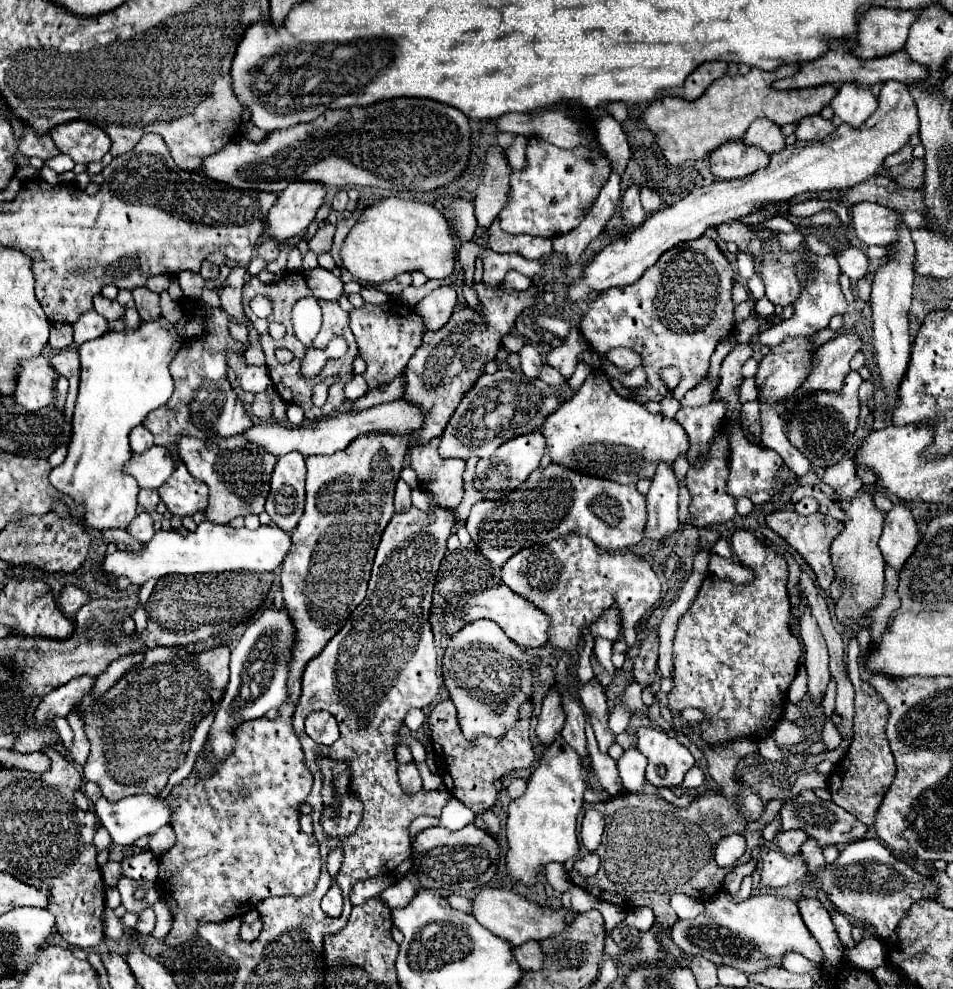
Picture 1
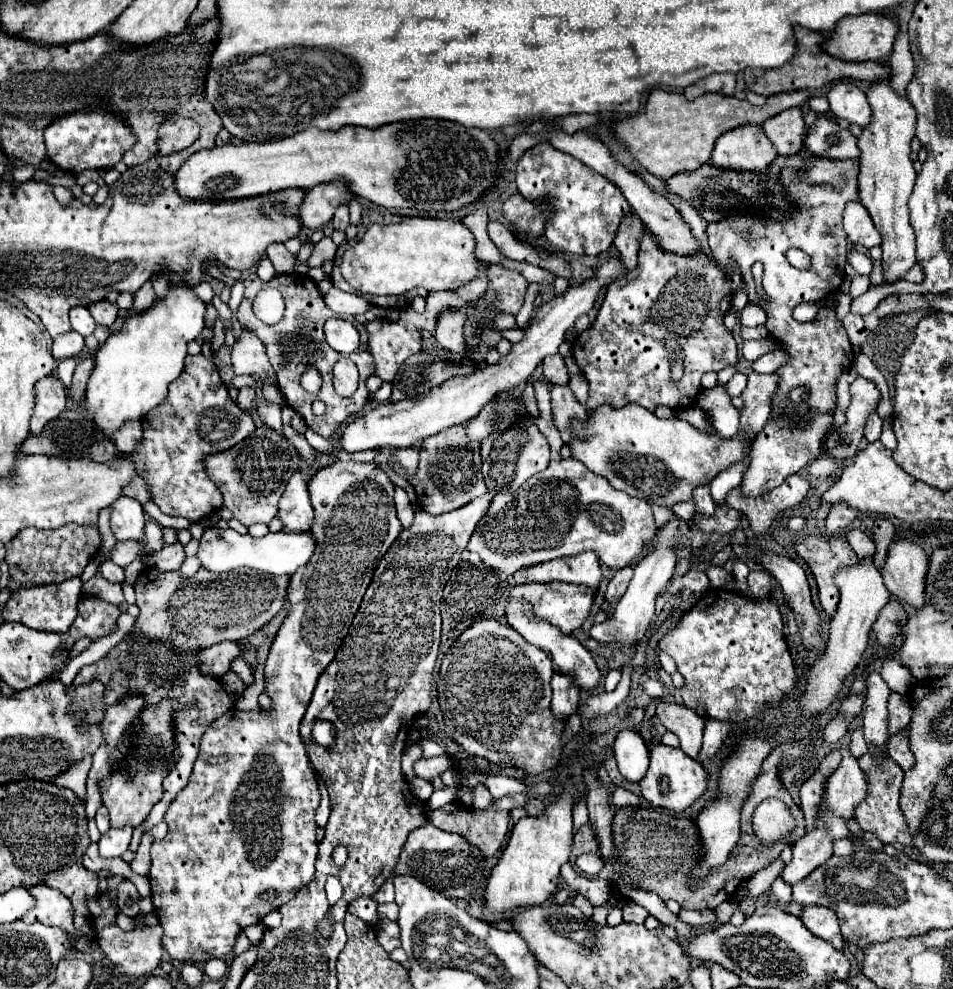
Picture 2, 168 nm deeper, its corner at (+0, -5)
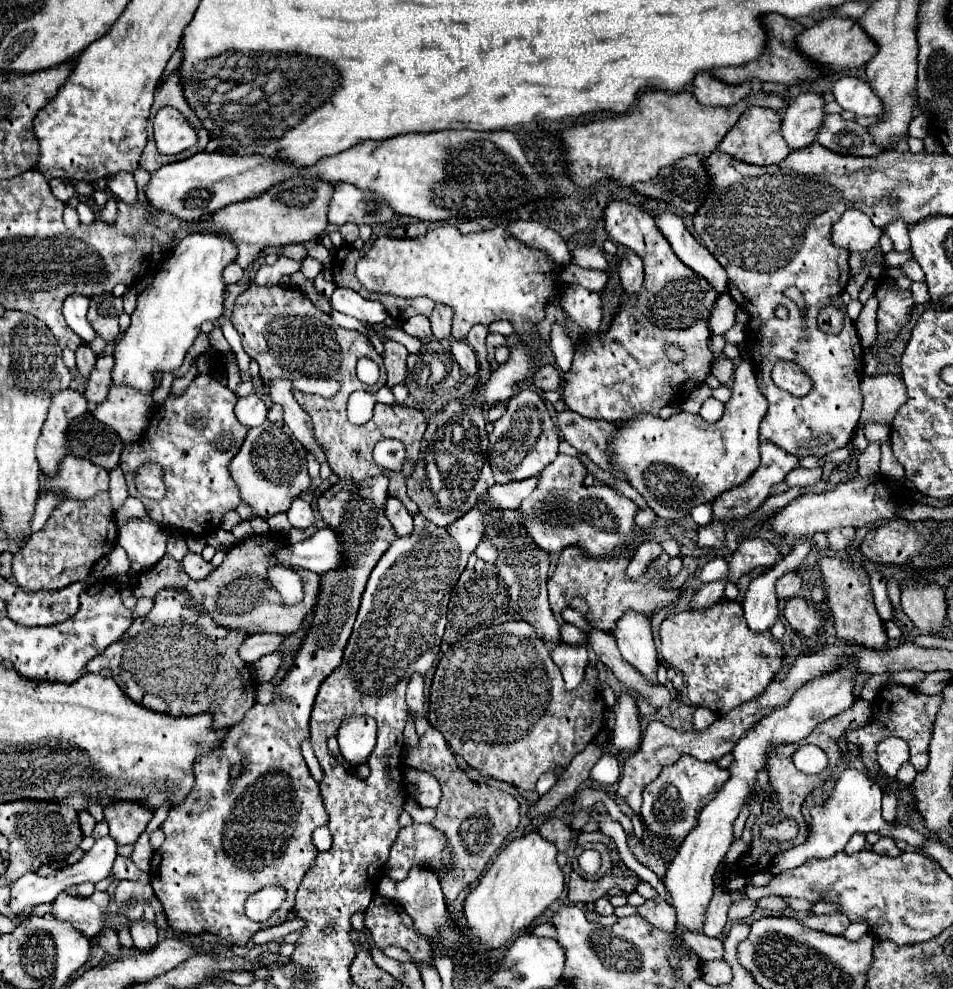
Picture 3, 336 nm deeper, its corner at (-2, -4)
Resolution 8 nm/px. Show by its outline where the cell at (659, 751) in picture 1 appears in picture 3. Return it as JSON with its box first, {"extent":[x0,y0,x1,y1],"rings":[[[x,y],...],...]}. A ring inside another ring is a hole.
{"extent":[642,754,728,846],"rings":[[[684,754],[674,764],[664,766],[656,780],[652,780],[642,792],[642,820],[654,832],[670,838],[668,846],[680,844],[684,836],[696,826],[698,812],[714,798],[716,790],[728,780],[728,770],[718,768],[714,762],[700,762],[694,756]]]}

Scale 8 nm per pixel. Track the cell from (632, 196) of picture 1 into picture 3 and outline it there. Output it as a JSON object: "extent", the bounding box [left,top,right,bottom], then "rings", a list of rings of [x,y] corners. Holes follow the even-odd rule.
{"extent":[620,248,644,292],"rings":[[[624,248],[622,260],[620,260],[620,286],[624,292],[638,292],[642,288],[644,280],[644,268],[640,256],[636,256],[630,248]]]}

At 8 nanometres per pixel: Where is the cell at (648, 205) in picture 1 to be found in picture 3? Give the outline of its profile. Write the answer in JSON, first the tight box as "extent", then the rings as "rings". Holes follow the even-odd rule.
{"extent":[654,212,726,294],"rings":[[[658,212],[654,216],[658,230],[662,232],[662,236],[670,242],[674,254],[688,266],[692,268],[696,274],[704,276],[720,294],[726,292],[726,272],[720,266],[720,262],[708,252],[708,248],[704,248],[686,228],[682,216],[674,214],[674,212]]]}

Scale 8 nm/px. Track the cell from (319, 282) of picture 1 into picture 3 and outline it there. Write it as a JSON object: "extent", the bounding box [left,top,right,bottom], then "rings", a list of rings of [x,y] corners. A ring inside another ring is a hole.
{"extent":[330,288,388,324],"rings":[[[336,288],[332,298],[330,298],[332,306],[342,312],[348,314],[360,322],[370,322],[370,324],[382,324],[388,314],[384,310],[384,306],[380,302],[372,302],[362,298],[358,292],[350,290],[350,288]]]}

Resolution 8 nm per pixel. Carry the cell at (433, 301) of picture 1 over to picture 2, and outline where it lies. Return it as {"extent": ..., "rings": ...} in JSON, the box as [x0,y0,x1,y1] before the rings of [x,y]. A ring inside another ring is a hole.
{"extent":[432,304,471,359],"rings":[[[471,304],[464,309],[454,311],[448,309],[441,313],[438,318],[438,329],[432,335],[442,349],[450,351],[452,355],[456,355],[456,359],[464,359],[464,351],[466,351],[466,339],[462,335],[462,327],[464,327],[464,319],[466,319]]]}

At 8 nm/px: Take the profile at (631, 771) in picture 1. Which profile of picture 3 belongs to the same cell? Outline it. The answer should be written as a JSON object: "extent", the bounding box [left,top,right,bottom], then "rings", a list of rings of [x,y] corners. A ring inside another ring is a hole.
{"extent":[612,694,640,752],"rings":[[[620,694],[614,706],[616,726],[612,730],[612,746],[620,752],[634,752],[640,748],[640,722],[638,722],[638,708],[636,700],[628,694]]]}

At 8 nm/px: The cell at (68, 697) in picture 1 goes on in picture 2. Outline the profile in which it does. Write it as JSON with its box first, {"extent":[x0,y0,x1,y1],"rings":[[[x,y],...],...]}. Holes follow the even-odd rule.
{"extent":[74,633,236,875],"rings":[[[132,633],[126,635],[126,639],[116,645],[104,659],[96,661],[94,665],[88,665],[84,669],[80,669],[80,673],[76,675],[74,679],[74,685],[82,685],[82,683],[88,683],[92,679],[98,679],[100,673],[104,673],[104,685],[106,685],[106,695],[104,695],[104,701],[108,705],[116,705],[120,703],[124,697],[128,695],[142,695],[146,699],[146,705],[156,705],[160,703],[162,699],[174,699],[178,703],[182,703],[182,711],[174,713],[172,717],[172,725],[174,725],[174,739],[176,739],[176,745],[180,749],[180,759],[176,761],[176,767],[168,773],[166,781],[164,781],[164,797],[160,803],[154,805],[154,809],[150,811],[150,815],[146,817],[144,821],[144,835],[142,835],[142,841],[140,841],[140,847],[134,855],[134,859],[130,861],[130,867],[132,871],[136,871],[138,875],[148,875],[150,871],[150,845],[152,845],[152,835],[150,835],[150,829],[160,823],[164,819],[164,813],[168,809],[168,805],[174,801],[174,797],[186,787],[188,783],[188,777],[192,773],[192,765],[198,757],[198,745],[200,745],[200,739],[206,731],[206,727],[210,723],[214,723],[220,715],[224,715],[228,709],[232,709],[236,703],[234,699],[226,693],[224,685],[212,677],[212,675],[204,675],[200,671],[200,663],[198,663],[198,653],[196,651],[180,651],[180,649],[166,649],[166,645],[150,645],[146,647],[138,657],[132,653]],[[130,655],[132,659],[136,659],[134,663],[134,669],[128,669],[124,671],[122,665],[130,661]]]}

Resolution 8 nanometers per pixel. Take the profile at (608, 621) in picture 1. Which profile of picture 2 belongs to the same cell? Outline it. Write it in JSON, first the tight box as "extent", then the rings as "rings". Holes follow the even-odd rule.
{"extent":[604,565,634,603],"rings":[[[628,565],[628,567],[624,567],[624,569],[614,573],[614,577],[610,579],[610,583],[606,587],[606,593],[604,593],[606,601],[614,601],[616,603],[626,593],[630,577],[632,577],[632,569],[634,569],[634,565]]]}

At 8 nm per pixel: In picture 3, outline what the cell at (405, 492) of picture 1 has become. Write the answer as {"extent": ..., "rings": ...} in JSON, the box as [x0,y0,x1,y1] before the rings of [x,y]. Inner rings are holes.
{"extent":[386,496,414,536],"rings":[[[394,496],[388,498],[386,502],[386,516],[392,522],[394,530],[398,532],[398,536],[408,536],[414,530],[412,524],[412,516],[408,514],[408,510],[404,508],[404,504],[400,504],[400,500],[396,500]]]}

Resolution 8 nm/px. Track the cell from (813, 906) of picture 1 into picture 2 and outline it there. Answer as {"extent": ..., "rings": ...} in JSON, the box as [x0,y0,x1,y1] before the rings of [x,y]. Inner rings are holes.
{"extent":[802,907,844,951],"rings":[[[806,907],[804,913],[802,913],[802,923],[820,939],[832,943],[838,951],[844,949],[844,939],[842,939],[842,933],[840,933],[840,925],[838,925],[838,917],[832,909],[826,909],[826,907]]]}

